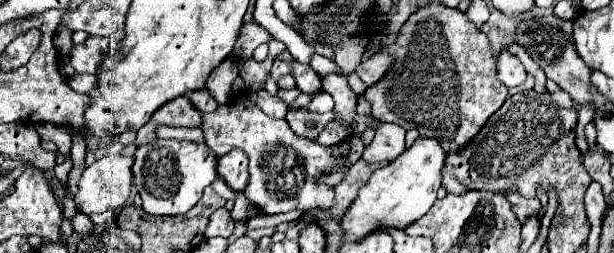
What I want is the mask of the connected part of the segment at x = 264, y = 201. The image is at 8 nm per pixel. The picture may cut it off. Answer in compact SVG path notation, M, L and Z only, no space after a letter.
M247 94L233 98L229 104L219 106L211 114L203 114L205 144L223 156L233 148L241 148L249 156L249 184L245 194L253 206L263 214L277 214L289 210L329 208L333 204L331 186L315 184L315 178L327 174L333 168L333 154L329 146L321 146L299 138L287 120L277 120L261 112Z

